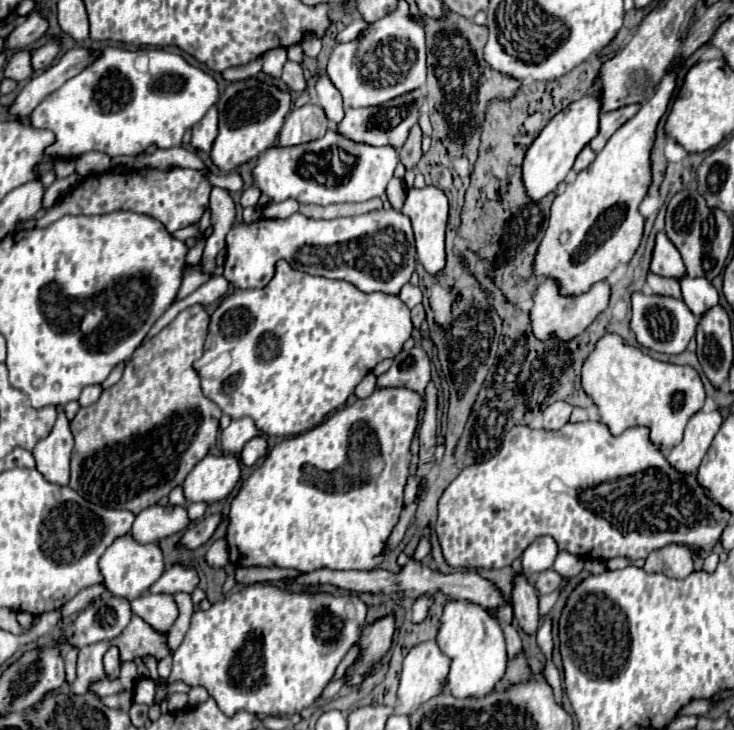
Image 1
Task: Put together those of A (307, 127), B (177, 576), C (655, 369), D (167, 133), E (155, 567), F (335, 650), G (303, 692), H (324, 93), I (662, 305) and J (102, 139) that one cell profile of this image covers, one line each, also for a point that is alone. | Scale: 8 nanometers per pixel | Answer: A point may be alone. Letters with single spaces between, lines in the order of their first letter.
A
B
C
D J
E
F G
H
I

